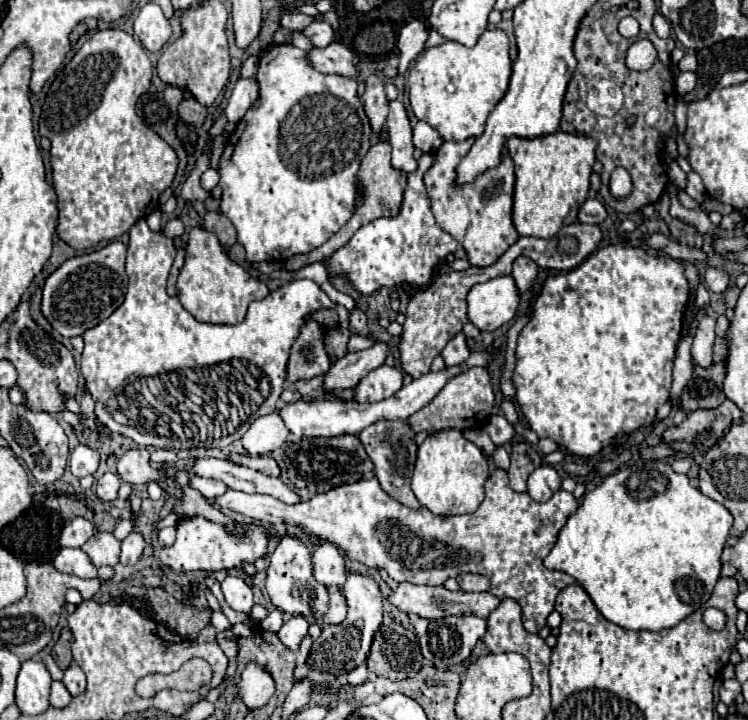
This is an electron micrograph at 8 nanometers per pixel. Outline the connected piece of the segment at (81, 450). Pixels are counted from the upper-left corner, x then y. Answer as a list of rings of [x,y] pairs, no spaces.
[[[78,444],[78,446],[70,452],[68,466],[70,466],[70,472],[72,472],[76,478],[94,474],[94,472],[98,470],[98,464],[100,464],[100,452],[94,450],[94,448],[90,448],[88,444]]]

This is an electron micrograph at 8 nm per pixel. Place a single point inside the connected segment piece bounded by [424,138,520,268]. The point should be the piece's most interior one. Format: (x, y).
(479, 213)

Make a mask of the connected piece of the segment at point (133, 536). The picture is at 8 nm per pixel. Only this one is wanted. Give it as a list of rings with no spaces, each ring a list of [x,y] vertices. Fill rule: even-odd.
[[[130,532],[124,540],[122,540],[122,552],[120,552],[120,564],[126,564],[126,566],[132,566],[140,560],[142,552],[144,552],[144,536],[140,532]]]

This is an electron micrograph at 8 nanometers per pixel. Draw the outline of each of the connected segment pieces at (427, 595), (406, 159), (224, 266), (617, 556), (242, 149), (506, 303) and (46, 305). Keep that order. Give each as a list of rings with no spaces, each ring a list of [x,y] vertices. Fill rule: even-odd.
[[[402,582],[398,584],[398,588],[392,592],[390,602],[400,608],[406,614],[416,614],[428,620],[434,618],[444,618],[444,616],[464,616],[464,614],[474,614],[478,618],[488,618],[488,614],[500,604],[500,598],[496,598],[490,592],[464,592],[464,590],[456,590],[450,592],[444,586],[418,586],[418,584],[410,584],[410,582]]]
[[[392,100],[390,114],[386,120],[386,132],[388,142],[392,146],[392,166],[400,172],[412,174],[418,168],[418,162],[414,160],[414,144],[412,144],[412,126],[406,116],[406,108],[400,100]]]
[[[194,228],[188,234],[186,260],[180,270],[178,282],[178,300],[180,304],[198,320],[208,324],[238,324],[246,316],[246,308],[252,300],[262,300],[270,292],[266,284],[254,280],[242,266],[232,262],[224,248],[220,246],[216,234]]]
[[[638,460],[636,464],[606,476],[606,480],[600,486],[596,486],[592,492],[588,492],[584,496],[578,510],[568,518],[568,522],[560,530],[558,542],[554,544],[550,554],[546,556],[544,566],[550,568],[550,570],[560,570],[560,572],[566,572],[566,574],[574,576],[576,582],[588,592],[588,596],[592,598],[596,608],[602,612],[602,616],[606,620],[626,628],[626,630],[650,630],[650,632],[654,632],[654,630],[674,628],[678,622],[682,622],[686,616],[690,616],[694,610],[702,608],[708,602],[716,580],[720,578],[720,554],[722,554],[722,550],[724,550],[726,541],[730,536],[730,526],[732,526],[732,514],[722,504],[710,500],[696,486],[692,486],[690,478],[686,474],[676,474],[670,468],[670,464],[660,462],[660,460]]]
[[[274,44],[264,52],[260,56],[258,76],[260,106],[246,112],[230,136],[232,146],[228,144],[220,156],[220,210],[234,224],[236,240],[244,246],[250,262],[284,262],[294,254],[322,246],[348,222],[354,204],[360,202],[356,174],[362,158],[370,150],[372,130],[364,106],[356,96],[356,80],[316,72],[304,60],[304,52],[292,44]]]
[[[496,276],[468,292],[468,318],[480,330],[496,330],[510,322],[518,310],[520,292],[512,276]]]
[[[114,240],[96,252],[68,258],[46,278],[40,308],[44,318],[52,324],[52,328],[58,334],[66,338],[82,336],[86,330],[106,320],[124,302],[126,296],[124,260],[126,246],[120,240]]]

